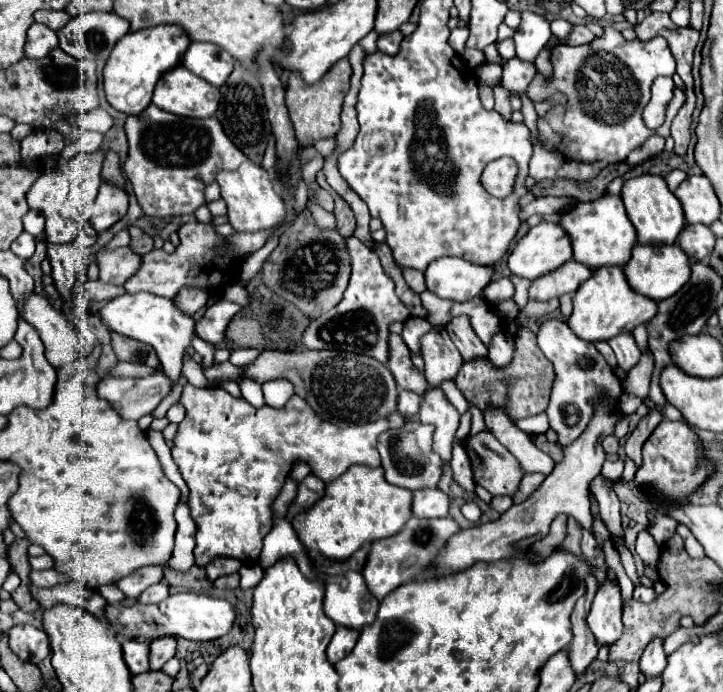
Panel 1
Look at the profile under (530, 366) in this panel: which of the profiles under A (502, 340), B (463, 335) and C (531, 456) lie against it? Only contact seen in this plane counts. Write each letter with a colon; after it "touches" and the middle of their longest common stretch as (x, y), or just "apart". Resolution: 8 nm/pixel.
A: touches (509, 361)
B: touches (475, 356)
C: touches (503, 412)

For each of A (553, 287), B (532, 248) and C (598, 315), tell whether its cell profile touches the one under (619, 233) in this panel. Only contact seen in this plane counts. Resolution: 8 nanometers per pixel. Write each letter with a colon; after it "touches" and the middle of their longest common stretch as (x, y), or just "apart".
A: touches (583, 264)
B: touches (569, 236)
C: touches (608, 265)

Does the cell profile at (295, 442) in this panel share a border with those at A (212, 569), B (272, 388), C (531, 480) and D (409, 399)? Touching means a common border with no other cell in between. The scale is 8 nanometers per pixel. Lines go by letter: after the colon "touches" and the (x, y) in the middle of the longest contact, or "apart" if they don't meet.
A: touches (224, 556)
B: touches (279, 407)
C: apart
D: touches (404, 414)

